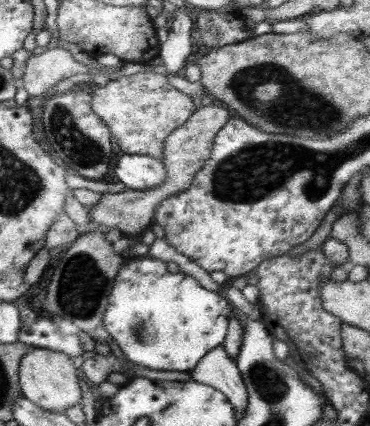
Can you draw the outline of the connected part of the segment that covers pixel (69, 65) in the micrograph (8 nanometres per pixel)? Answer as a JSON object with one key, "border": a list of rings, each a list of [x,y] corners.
{"border":[[[31,31],[24,41],[23,48],[30,52],[30,57],[20,82],[31,97],[42,95],[69,76],[87,73],[88,67],[79,63],[63,48],[38,51],[35,44],[36,35]]]}

